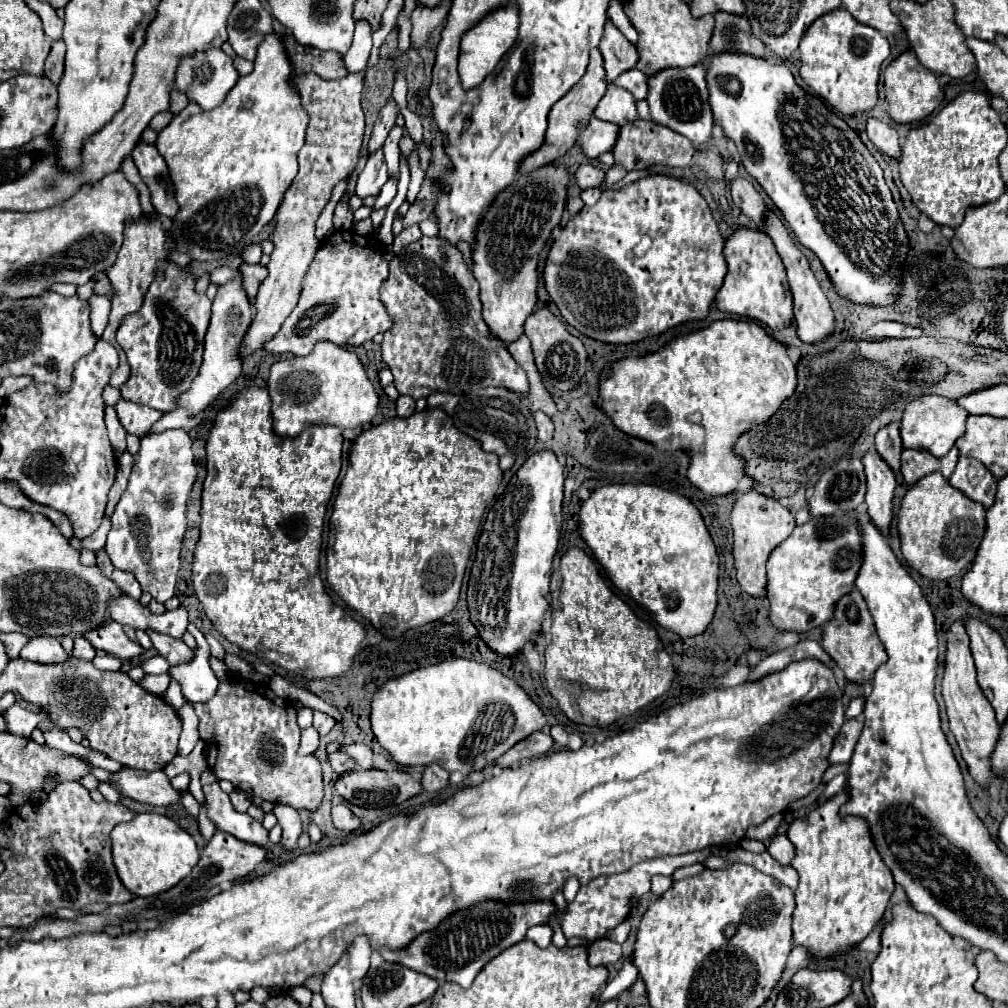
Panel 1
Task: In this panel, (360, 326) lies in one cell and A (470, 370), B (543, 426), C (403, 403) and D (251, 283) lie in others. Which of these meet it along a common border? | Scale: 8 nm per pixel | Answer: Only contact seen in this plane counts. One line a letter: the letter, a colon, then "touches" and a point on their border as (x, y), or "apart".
A: touches (382, 300)
B: apart
C: apart
D: apart

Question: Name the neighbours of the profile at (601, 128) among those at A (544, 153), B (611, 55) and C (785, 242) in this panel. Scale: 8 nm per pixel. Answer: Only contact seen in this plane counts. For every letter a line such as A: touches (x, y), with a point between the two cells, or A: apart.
A: touches (582, 128)
B: apart
C: apart

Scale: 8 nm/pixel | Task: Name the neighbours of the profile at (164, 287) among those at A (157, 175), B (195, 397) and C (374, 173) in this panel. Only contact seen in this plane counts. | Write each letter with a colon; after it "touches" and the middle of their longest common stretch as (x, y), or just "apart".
A: apart
B: touches (201, 357)
C: apart

